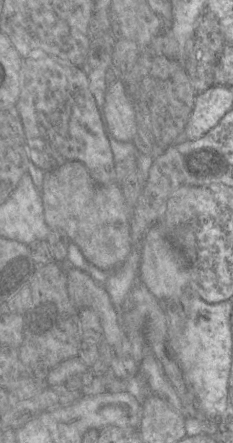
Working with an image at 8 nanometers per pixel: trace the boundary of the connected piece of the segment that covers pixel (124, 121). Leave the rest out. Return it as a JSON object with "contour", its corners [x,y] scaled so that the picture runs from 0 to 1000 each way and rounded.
{"contour":[[[498,181],[459,196],[442,248],[481,307],[515,321],[571,321],[579,251],[524,181]]]}

